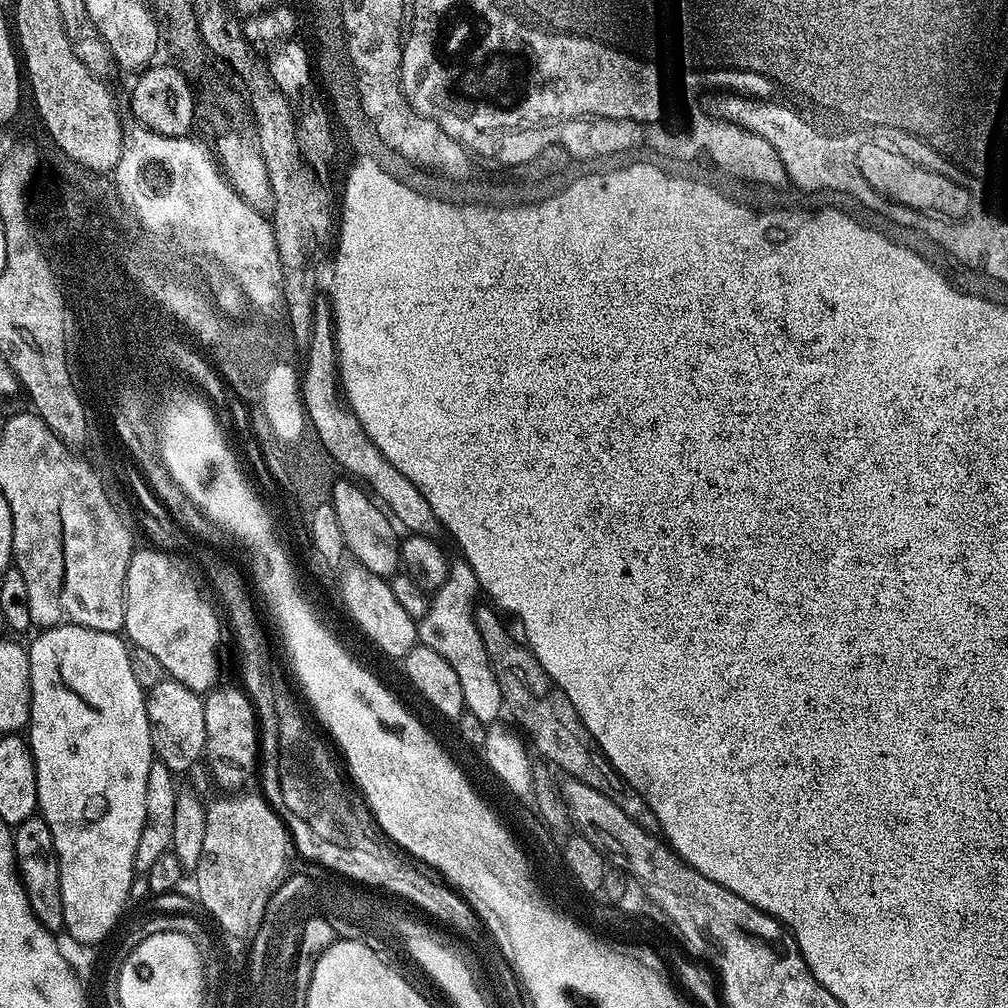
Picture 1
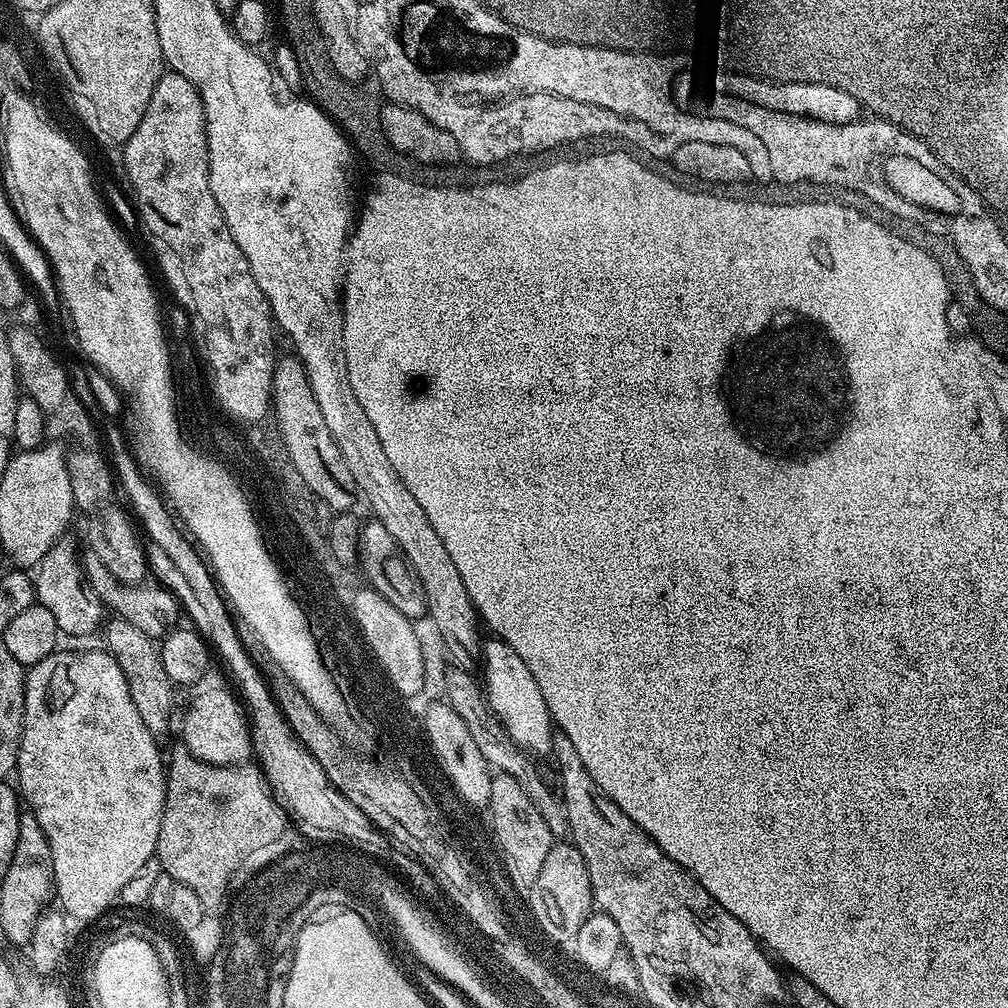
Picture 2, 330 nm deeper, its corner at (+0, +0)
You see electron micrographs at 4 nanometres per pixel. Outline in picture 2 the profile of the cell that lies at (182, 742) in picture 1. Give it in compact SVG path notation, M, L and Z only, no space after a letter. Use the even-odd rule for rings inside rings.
M208 688L205 692L198 693L188 704L188 713L184 716L184 740L182 740L182 744L202 762L235 766L245 763L253 755L252 733L250 724L246 719L246 712L241 701L235 695L233 696L224 688Z

